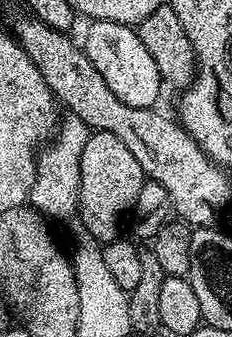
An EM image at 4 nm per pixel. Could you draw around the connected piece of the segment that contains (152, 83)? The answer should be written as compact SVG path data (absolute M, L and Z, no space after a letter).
M96 19L88 22L87 36L81 39L81 46L86 51L89 61L105 77L105 85L113 89L113 93L125 105L134 107L154 108L159 99L161 80L157 73L157 65L153 65L153 57L141 45L141 37L134 26L117 21L101 21Z

